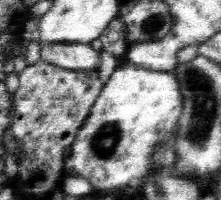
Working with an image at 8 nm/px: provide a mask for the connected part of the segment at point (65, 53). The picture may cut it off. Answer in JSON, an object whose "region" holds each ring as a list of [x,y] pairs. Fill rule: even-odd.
{"region":[[[41,43],[41,60],[69,71],[98,72],[101,57],[90,44],[43,44]]]}

